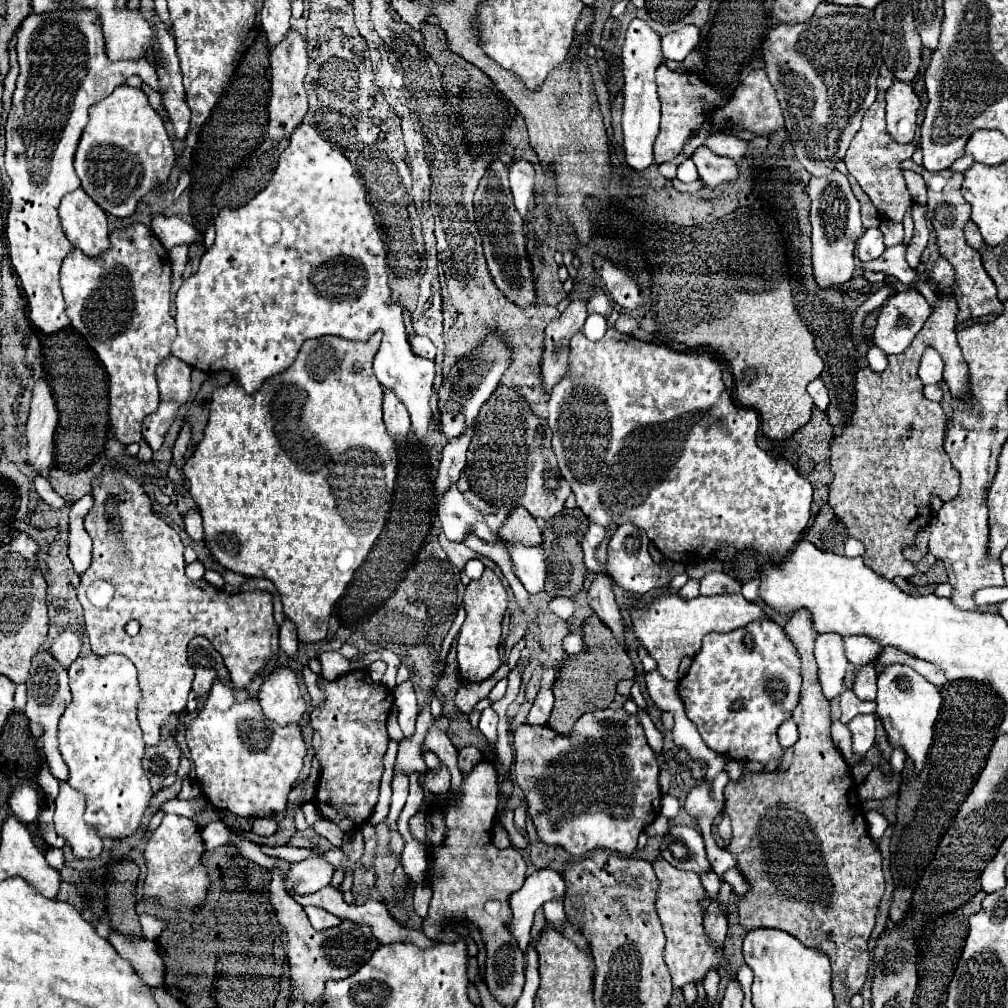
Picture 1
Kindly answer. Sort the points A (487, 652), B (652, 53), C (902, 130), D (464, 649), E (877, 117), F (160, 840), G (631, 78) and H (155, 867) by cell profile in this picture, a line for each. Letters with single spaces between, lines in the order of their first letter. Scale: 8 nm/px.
A D
B G
C
E
F H

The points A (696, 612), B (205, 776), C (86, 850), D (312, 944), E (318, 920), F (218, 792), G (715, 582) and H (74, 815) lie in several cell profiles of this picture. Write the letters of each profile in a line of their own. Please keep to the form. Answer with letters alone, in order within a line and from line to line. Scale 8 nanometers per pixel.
A
B F
C H
D
E
G

